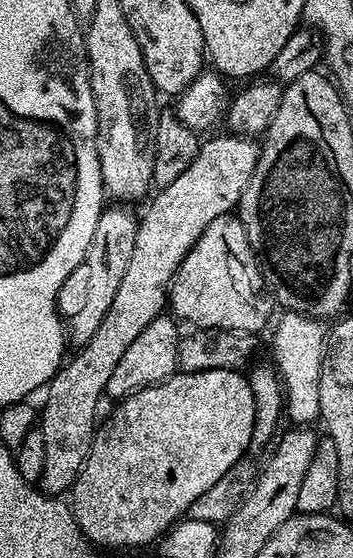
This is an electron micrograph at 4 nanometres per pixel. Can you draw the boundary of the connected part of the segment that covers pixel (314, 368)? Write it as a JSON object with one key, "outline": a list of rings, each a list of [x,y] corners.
{"outline":[[[285,311],[273,331],[273,359],[277,373],[281,377],[281,385],[285,392],[284,414],[293,418],[297,425],[312,424],[319,416],[319,369],[321,355],[325,352],[325,336],[327,327],[320,319],[312,319],[309,315],[300,315],[297,311]]]}

